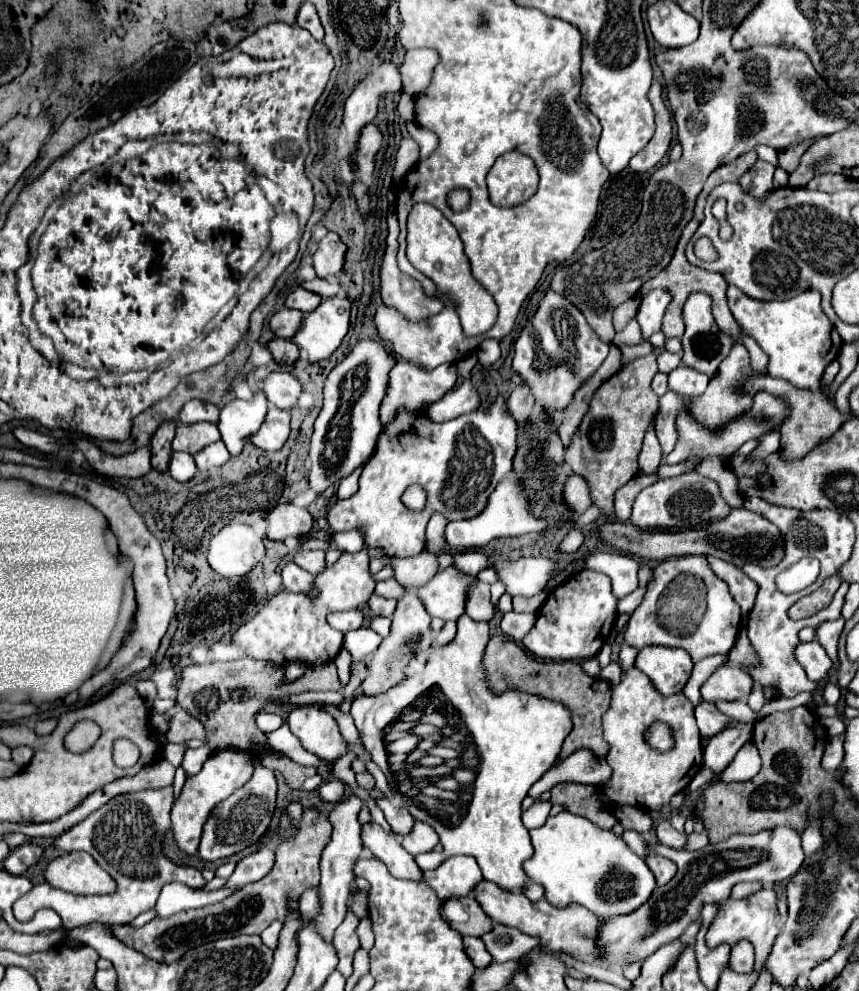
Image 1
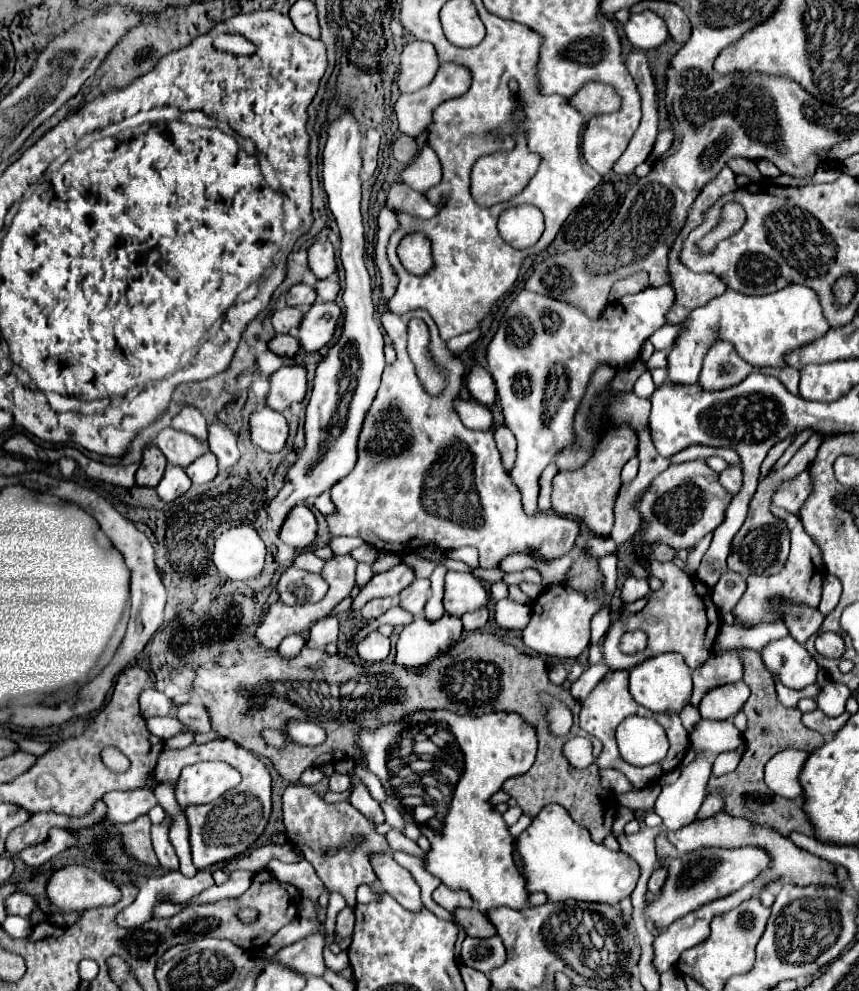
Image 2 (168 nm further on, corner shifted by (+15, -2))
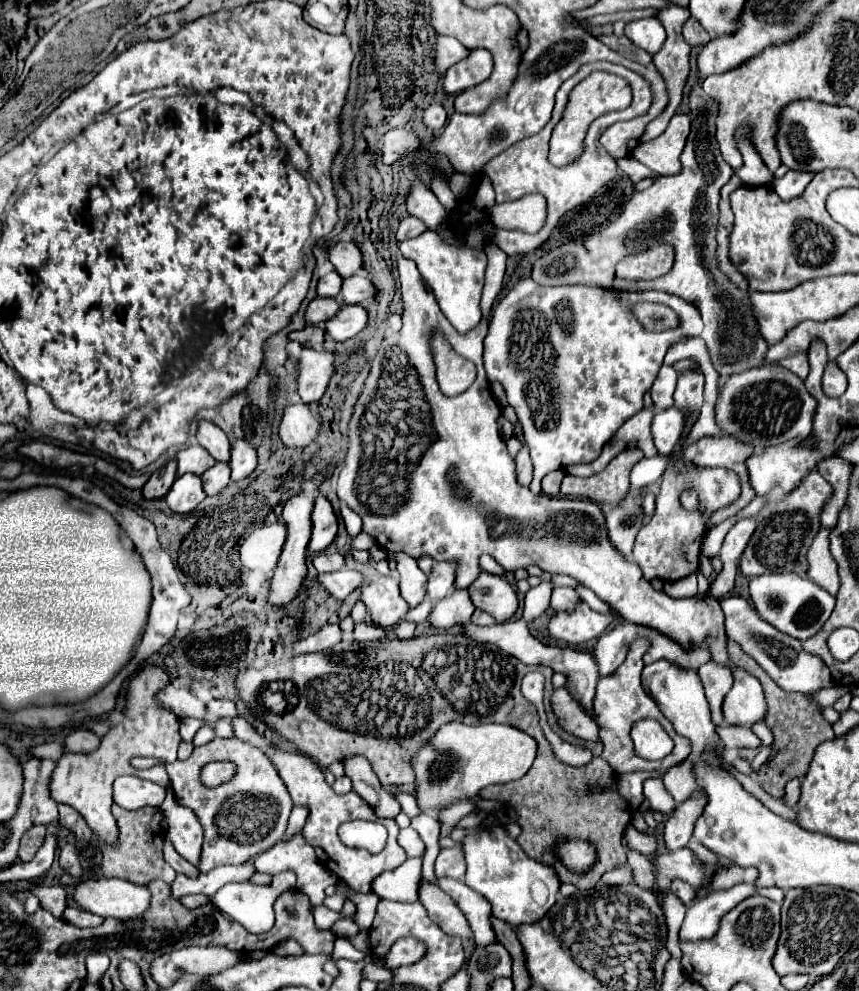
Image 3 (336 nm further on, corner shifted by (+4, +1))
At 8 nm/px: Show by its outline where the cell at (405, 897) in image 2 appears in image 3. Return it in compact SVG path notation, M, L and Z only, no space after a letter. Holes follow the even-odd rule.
M423 882L419 890L419 900L427 908L429 918L435 920L435 924L439 924L443 932L451 936L459 936L461 940L467 940L473 936L469 922L463 916L463 912L459 912L459 906L455 904L455 900L451 900L451 896L447 896L447 892L443 892L437 884Z

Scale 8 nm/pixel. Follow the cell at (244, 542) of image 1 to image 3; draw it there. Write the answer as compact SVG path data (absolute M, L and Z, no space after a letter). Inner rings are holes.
M269 524L253 534L241 546L241 562L249 570L267 570L273 572L279 560L279 552L287 540L285 524Z

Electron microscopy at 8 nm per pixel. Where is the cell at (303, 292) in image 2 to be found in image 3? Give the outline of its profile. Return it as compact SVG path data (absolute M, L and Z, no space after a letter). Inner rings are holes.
M331 272L319 280L317 294L319 296L337 296L341 292L341 284L343 284L343 278L337 272Z

